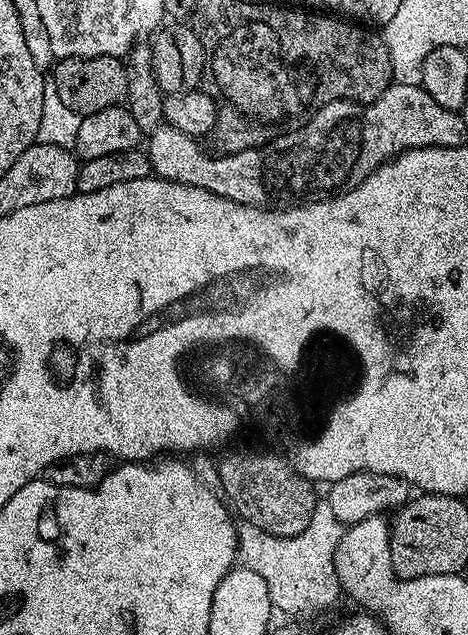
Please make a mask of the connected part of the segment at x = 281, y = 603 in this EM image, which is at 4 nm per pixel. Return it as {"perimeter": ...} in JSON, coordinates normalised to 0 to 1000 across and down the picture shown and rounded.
{"perimeter":[[[697,794],[677,795],[662,825],[637,844],[626,847],[590,847],[583,841],[560,838],[560,831],[543,831],[543,825],[515,820],[504,830],[504,871],[511,883],[534,901],[551,901],[560,913],[568,913],[568,926],[577,926],[577,945],[592,962],[607,967],[645,967],[673,954],[709,954],[718,940],[729,940],[722,901],[714,891],[714,872],[722,863],[722,850],[731,850],[739,830],[733,822],[705,806]]]}

